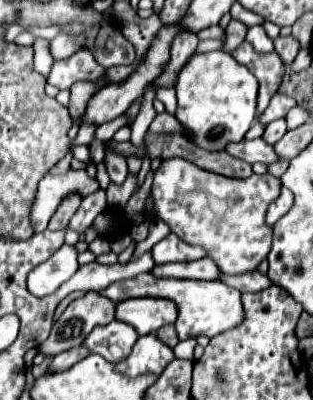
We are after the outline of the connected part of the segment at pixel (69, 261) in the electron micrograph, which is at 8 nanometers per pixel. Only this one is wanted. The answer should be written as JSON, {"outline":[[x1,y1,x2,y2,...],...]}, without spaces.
{"outline":[[63,245,49,261,43,261,29,273,27,287,33,295,47,295,67,281,77,267,77,249]]}

